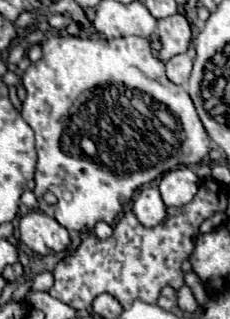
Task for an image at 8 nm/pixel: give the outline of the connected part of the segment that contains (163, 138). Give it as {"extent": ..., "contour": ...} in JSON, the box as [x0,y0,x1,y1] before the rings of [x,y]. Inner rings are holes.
{"extent":[21,35,211,233],"contour":[[[53,35],[41,43],[43,57],[31,63],[21,77],[21,83],[27,91],[21,113],[35,131],[35,145],[39,155],[35,171],[37,185],[33,193],[39,201],[39,209],[55,217],[65,229],[91,233],[97,221],[113,225],[115,217],[131,201],[135,189],[151,183],[155,177],[167,173],[169,169],[201,163],[209,155],[211,139],[199,123],[199,115],[191,103],[191,97],[181,85],[173,85],[167,79],[163,63],[151,53],[151,43],[157,39],[157,35],[117,39]],[[73,101],[75,111],[71,111],[71,123],[67,123],[67,109],[71,109]],[[157,105],[163,107],[161,113],[167,111],[163,123],[157,123]],[[45,191],[51,191],[57,197],[57,205],[47,205],[43,201]]]}

